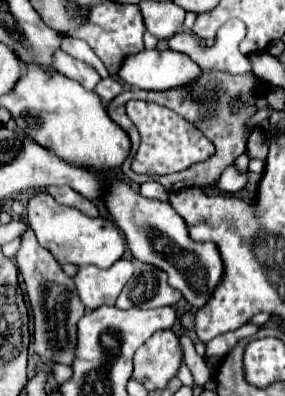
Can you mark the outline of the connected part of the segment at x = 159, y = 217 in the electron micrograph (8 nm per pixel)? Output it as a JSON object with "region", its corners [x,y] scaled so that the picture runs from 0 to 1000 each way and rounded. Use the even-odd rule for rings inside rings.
{"region":[[[351,429],[337,439],[365,449],[358,510],[414,576],[435,586],[463,646],[505,667],[575,682],[589,692],[589,717],[632,732],[667,773],[716,773],[786,687],[765,626],[744,611],[681,611],[660,596],[653,561],[604,520],[589,520],[589,510],[505,500],[407,429]]]}

